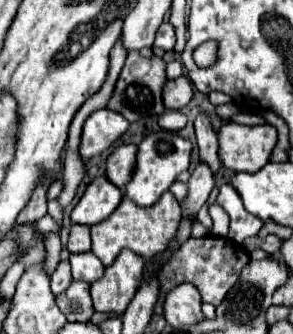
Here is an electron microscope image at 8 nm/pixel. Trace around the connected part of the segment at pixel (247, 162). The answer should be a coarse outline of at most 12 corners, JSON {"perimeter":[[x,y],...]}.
{"perimeter":[[228,122],[218,128],[218,156],[232,172],[268,164],[276,128]]}

